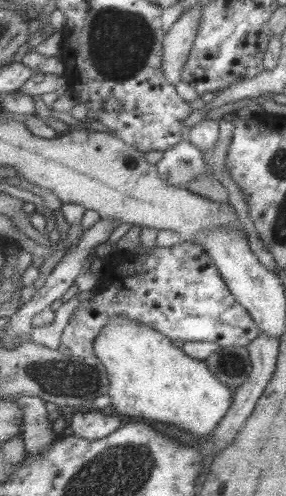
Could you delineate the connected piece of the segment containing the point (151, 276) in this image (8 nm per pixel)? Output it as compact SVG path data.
M183 241L176 246L155 247L149 252L142 251L141 243L133 251L132 274L128 270L120 270L120 284L116 286L114 280L106 280L106 288L102 292L95 292L91 299L85 299L80 303L76 312L72 315L68 326L64 329L60 350L69 357L89 357L95 355L95 342L104 326L119 316L125 316L142 324L147 324L172 340L184 341L214 341L227 346L248 346L258 338L262 332L259 324L252 318L248 309L240 304L240 301L232 294L220 269L215 261L208 255L206 249L192 241Z

